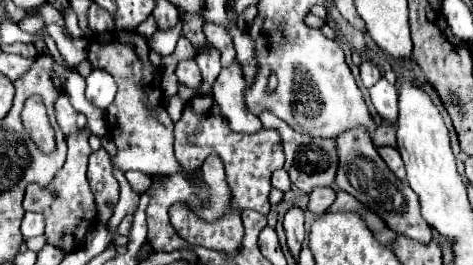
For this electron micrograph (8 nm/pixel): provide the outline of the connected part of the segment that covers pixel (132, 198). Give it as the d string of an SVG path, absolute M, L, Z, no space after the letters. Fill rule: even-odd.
M113 166L113 175L120 186L120 197L118 203L115 205L113 216L108 221L111 232L117 230L119 223L126 214L135 213L140 200L140 195L132 190L121 170Z

